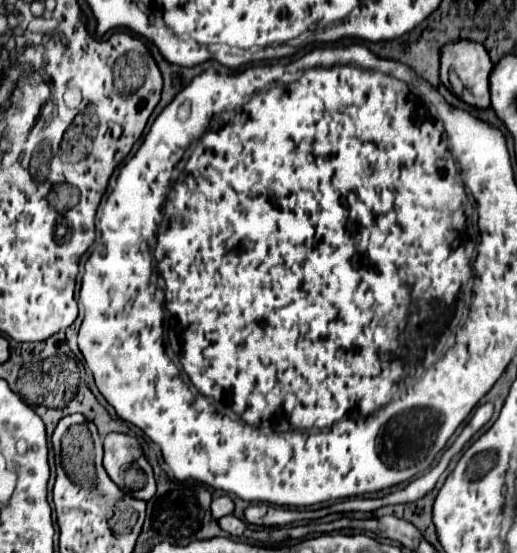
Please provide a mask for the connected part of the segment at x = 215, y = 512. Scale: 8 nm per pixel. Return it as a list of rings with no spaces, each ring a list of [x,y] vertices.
[[[220,496],[216,500],[212,500],[212,516],[218,520],[222,516],[228,516],[232,514],[234,510],[234,502],[228,498],[228,496]]]

